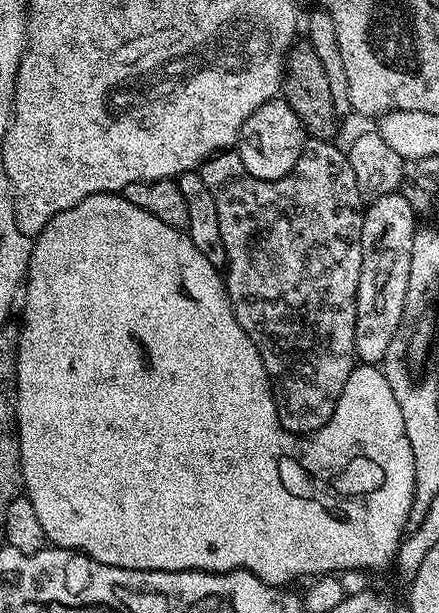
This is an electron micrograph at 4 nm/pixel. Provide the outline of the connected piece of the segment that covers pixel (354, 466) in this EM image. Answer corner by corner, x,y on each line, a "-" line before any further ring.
113,192
110,194
95,194
86,196
74,208
66,208
66,212
58,212
42,228
40,234
35,235
32,244
32,255
28,265
26,281
22,287
22,302
24,298
24,318
20,322
20,347
18,348
18,428
20,429
20,451
22,452
22,476
24,484
23,493
34,504
34,513
38,516
38,521
42,524
42,532
45,539
53,547
62,550
75,550
94,560
98,560
107,566
114,568
126,568
127,570
206,570
209,574
226,574
230,570
245,570
258,580
262,580
271,586
287,587
292,584
295,578
300,578
303,574
312,574
308,576
319,576
322,574
336,574
343,570
363,570
373,572
372,570
384,570
387,566
391,567
396,561
396,553
400,550
400,544
406,537
406,529
409,525
409,518
413,512
415,504
415,464
414,451
410,446
409,437
406,436
406,427
402,420
402,411
398,408
398,403
394,400
393,389
386,380
386,376
381,367
376,364
357,364
350,372
350,380
346,380
346,388
334,408
334,416
322,428
318,428
315,434
301,436
291,434
289,430
284,430
278,420
276,411
276,401
272,395
272,381
268,378
266,368
262,364
262,356
258,348
246,336
242,324
232,311
232,305
228,299
228,289
224,287
224,279
221,271
188,238
183,229
162,224
150,212
142,212
142,208
134,208
130,200
126,200
123,193

